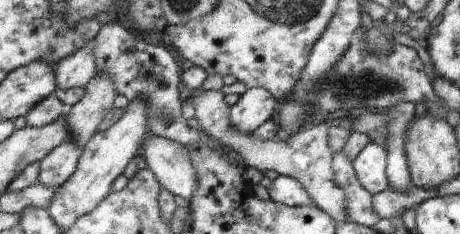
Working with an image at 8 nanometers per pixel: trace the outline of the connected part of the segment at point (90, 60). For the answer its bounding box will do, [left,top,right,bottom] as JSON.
[55,41,98,89]

